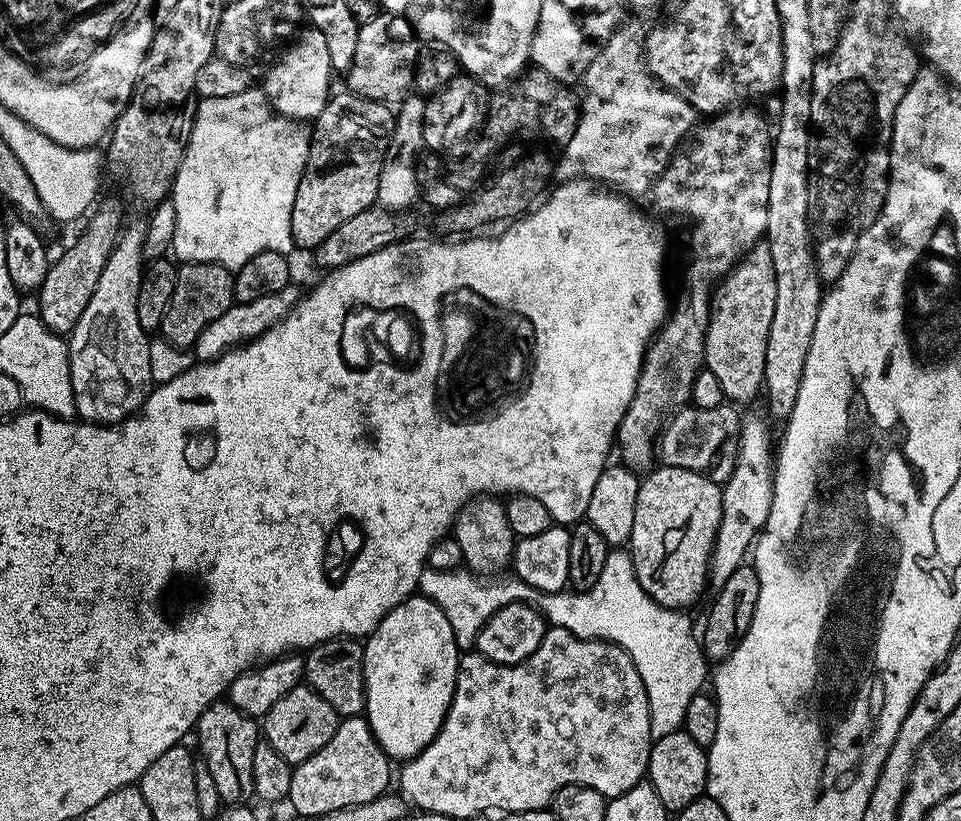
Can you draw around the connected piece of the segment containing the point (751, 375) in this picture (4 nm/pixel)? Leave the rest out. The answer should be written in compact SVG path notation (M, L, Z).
M764 242L741 256L711 293L708 327L704 330L703 367L718 378L725 401L733 405L748 404L756 395L761 395L775 297L774 258L770 258L770 250Z

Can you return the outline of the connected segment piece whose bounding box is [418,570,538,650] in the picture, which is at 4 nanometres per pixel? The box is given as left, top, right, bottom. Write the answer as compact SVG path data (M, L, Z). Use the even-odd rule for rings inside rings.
M426 570L420 575L419 595L433 600L446 614L446 622L450 622L450 630L454 630L454 642L461 650L468 650L476 643L476 634L489 618L502 606L532 602L537 599L536 589L524 584L521 580L509 578L477 578L467 570L450 572L433 572Z

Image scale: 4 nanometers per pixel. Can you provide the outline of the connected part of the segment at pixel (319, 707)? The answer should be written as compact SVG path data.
M297 686L289 690L269 712L262 717L263 739L282 756L285 762L293 766L310 758L330 738L334 738L334 730L338 723L336 711L314 689L307 686Z

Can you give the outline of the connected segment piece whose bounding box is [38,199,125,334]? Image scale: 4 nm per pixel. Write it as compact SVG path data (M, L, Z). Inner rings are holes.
M103 200L95 205L94 211L87 217L89 220L84 233L57 260L55 257L49 263L46 282L42 282L38 289L38 315L51 332L67 334L74 330L74 326L78 326L78 318L82 318L82 310L86 310L86 302L90 302L94 286L98 286L98 278L102 278L102 266L106 266L108 255L120 237L125 223L124 208L116 200Z

